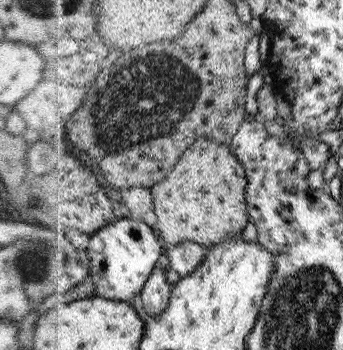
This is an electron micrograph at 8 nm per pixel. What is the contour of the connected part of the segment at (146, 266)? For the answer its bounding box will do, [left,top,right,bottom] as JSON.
[84,216,165,302]

